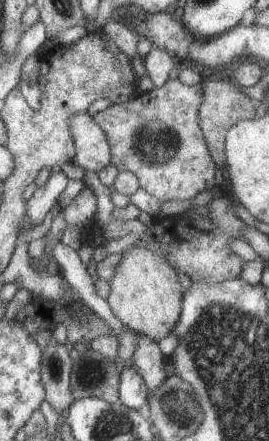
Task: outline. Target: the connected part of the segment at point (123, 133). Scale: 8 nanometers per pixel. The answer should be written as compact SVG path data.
M169 79L163 86L127 102L115 103L92 116L109 141L110 163L119 172L135 174L140 187L162 203L191 200L199 192L215 186L218 168L199 124L203 95L201 83L187 86L179 79Z

